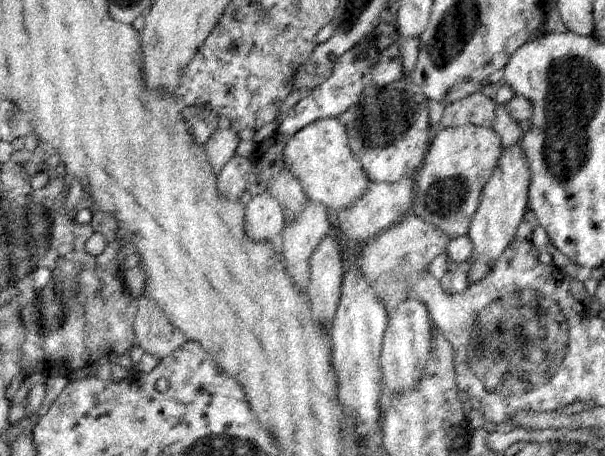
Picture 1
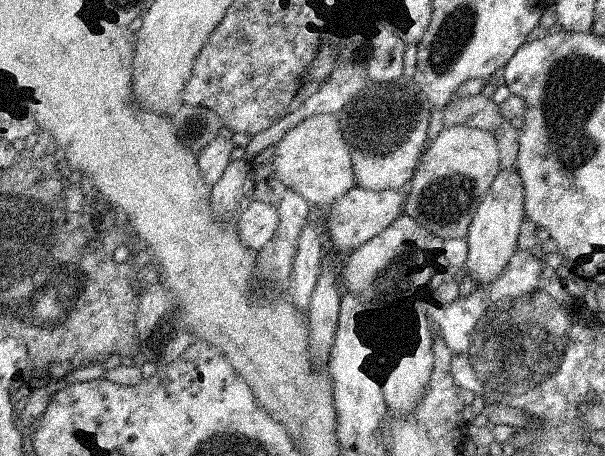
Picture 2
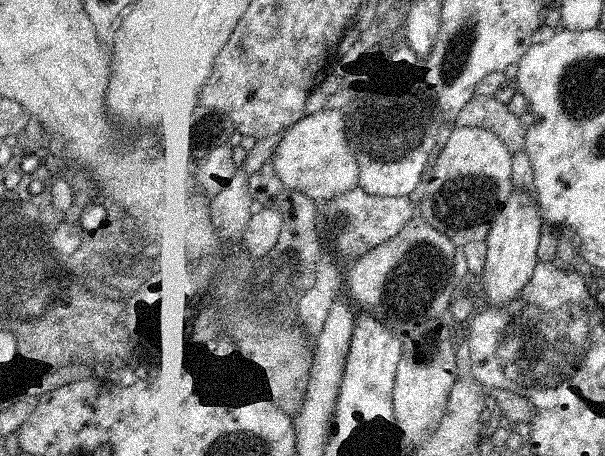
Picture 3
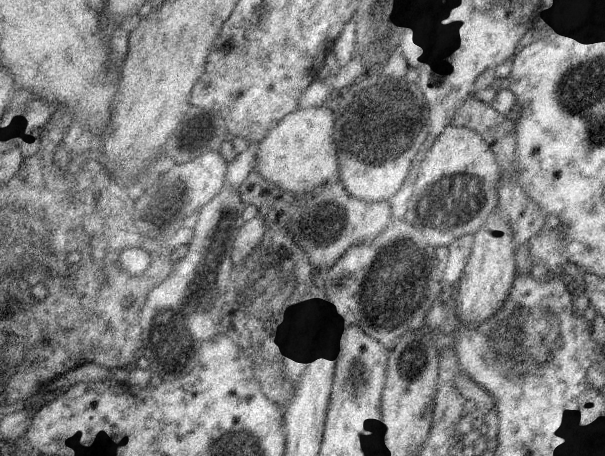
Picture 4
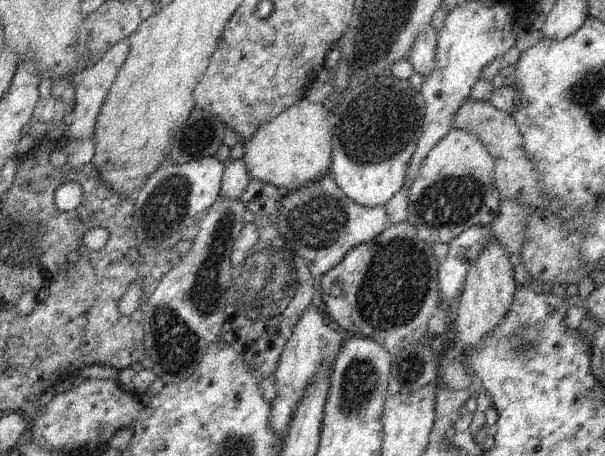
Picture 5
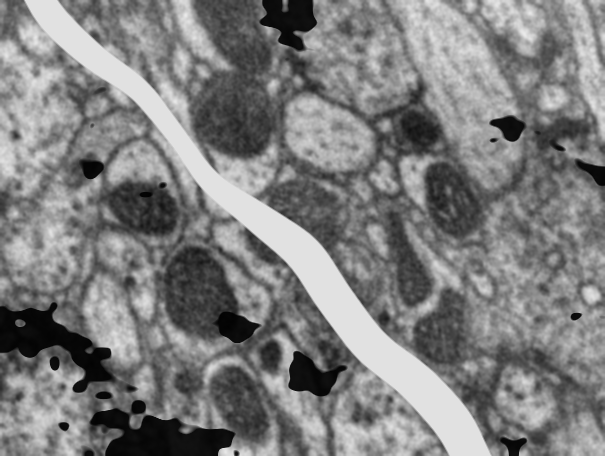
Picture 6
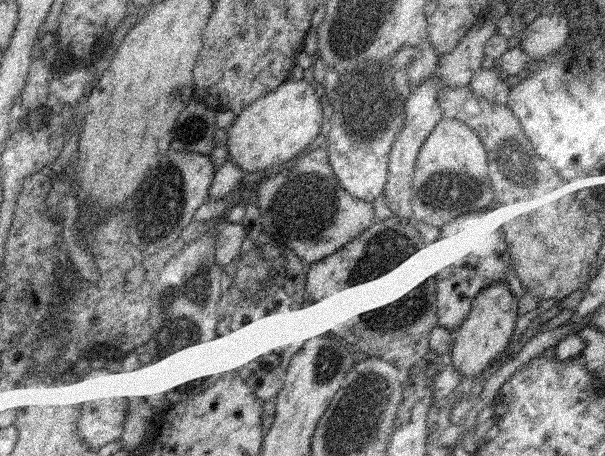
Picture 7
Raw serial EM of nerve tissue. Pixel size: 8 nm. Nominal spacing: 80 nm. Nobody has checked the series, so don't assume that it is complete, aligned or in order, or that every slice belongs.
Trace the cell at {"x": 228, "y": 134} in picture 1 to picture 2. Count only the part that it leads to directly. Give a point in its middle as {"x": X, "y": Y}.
{"x": 214, "y": 160}

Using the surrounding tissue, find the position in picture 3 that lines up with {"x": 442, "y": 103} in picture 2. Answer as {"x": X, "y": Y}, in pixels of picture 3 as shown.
{"x": 452, "y": 103}

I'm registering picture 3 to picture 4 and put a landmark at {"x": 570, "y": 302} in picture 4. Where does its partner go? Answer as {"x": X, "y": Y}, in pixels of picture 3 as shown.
{"x": 594, "y": 303}

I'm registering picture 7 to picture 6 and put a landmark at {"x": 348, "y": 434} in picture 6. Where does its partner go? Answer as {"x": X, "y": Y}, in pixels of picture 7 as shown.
{"x": 248, "y": 437}

